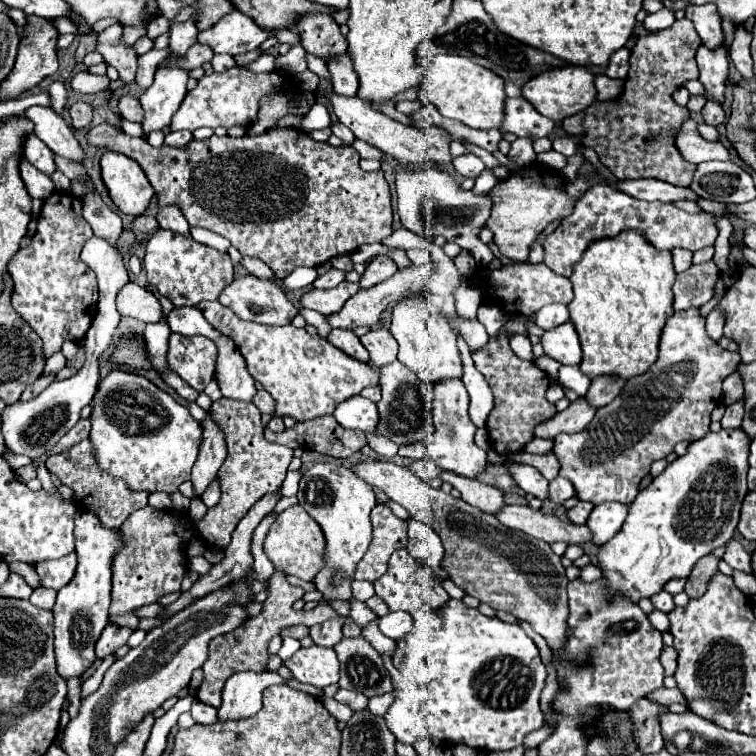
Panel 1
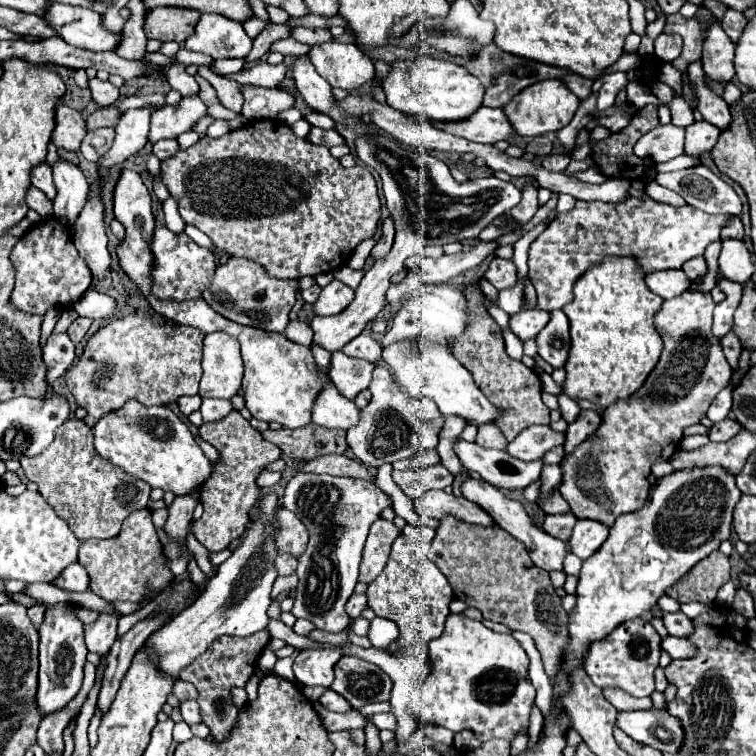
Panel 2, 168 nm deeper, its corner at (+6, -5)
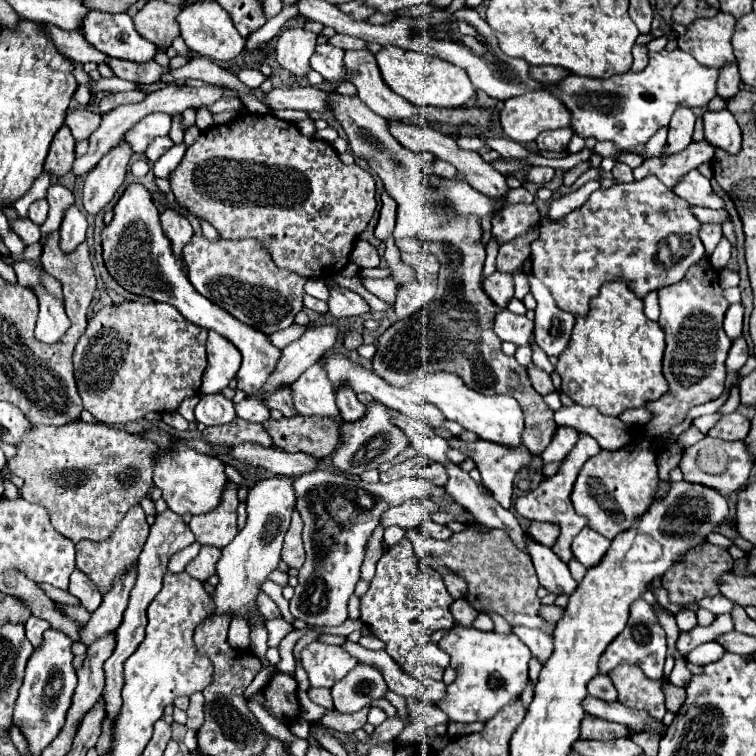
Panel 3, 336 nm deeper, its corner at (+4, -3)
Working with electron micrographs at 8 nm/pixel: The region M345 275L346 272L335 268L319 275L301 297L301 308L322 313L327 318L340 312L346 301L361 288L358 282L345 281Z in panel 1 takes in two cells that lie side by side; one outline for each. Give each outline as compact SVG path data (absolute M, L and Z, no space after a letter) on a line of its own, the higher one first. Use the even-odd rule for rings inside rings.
M330 268L330 270L328 270L326 273L319 275L319 277L312 282L310 288L326 290L331 287L336 287L339 283L342 283L342 281L345 280L345 275L346 272L342 270Z
M344 280L338 286L326 290L306 289L301 297L301 308L314 310L328 318L329 315L340 312L346 301L356 295L360 288L358 282L349 283L349 281Z

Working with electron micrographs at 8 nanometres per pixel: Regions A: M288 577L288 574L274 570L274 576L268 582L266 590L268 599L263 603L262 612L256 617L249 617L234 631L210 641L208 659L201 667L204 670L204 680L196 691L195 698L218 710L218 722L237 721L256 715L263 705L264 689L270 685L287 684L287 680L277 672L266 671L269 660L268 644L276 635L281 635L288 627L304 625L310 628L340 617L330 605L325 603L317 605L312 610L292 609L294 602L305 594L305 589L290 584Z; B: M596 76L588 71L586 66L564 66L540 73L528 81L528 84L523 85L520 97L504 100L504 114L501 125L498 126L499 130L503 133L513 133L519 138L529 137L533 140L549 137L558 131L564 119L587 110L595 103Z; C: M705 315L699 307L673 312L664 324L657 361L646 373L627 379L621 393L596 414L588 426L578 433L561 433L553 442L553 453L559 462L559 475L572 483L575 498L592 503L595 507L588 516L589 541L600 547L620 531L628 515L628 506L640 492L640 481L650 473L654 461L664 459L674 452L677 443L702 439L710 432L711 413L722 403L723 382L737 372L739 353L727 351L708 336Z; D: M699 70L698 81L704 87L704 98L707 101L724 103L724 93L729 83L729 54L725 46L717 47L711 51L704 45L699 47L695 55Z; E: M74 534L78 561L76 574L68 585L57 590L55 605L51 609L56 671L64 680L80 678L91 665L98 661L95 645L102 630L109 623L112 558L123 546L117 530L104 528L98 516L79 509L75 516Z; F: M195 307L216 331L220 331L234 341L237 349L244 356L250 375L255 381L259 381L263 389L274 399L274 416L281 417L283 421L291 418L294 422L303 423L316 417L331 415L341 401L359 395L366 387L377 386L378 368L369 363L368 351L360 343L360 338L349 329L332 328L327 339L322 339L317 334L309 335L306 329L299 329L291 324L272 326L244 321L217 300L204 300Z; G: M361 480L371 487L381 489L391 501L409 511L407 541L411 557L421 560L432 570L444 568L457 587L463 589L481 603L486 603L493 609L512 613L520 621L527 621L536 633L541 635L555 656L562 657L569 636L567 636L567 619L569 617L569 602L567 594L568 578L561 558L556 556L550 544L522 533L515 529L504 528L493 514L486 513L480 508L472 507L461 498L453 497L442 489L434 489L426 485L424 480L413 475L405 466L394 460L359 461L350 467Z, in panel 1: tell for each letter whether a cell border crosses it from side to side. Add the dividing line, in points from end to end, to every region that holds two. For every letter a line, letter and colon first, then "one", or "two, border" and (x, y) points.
A: two, border (265, 671), (246, 670), (232, 674), (223, 684), (218, 709)
B: two, border (520, 96), (539, 113), (558, 125)
C: two, border (628, 504), (618, 501), (607, 501), (594, 505)
D: one
E: one
F: two, border (326, 339), (343, 352), (357, 360), (368, 363)
G: two, border (411, 518), (421, 520), (438, 535), (443, 548), (443, 554), (439, 562), (441, 567)

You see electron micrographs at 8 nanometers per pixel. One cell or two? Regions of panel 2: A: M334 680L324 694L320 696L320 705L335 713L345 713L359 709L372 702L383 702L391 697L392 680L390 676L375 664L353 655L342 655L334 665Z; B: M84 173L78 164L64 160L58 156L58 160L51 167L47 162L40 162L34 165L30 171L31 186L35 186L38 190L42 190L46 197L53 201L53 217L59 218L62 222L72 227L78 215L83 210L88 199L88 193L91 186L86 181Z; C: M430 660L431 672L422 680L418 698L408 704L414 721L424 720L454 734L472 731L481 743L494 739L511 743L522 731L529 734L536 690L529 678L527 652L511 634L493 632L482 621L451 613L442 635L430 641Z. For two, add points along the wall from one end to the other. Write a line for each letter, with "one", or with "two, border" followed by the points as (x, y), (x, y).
A: two, border (329, 689), (339, 693), (353, 708)
B: two, border (52, 167), (52, 179), (56, 191), (53, 200)
C: one

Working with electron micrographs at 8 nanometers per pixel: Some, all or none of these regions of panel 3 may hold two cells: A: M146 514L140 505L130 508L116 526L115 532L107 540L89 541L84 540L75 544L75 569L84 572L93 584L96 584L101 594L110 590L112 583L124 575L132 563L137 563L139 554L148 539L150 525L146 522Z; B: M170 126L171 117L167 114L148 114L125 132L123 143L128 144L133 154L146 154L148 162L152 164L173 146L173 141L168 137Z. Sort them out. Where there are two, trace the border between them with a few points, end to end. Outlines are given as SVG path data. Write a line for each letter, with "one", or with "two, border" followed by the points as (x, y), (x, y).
A: one
B: two, border (167, 136), (161, 135), (156, 137), (143, 152)

